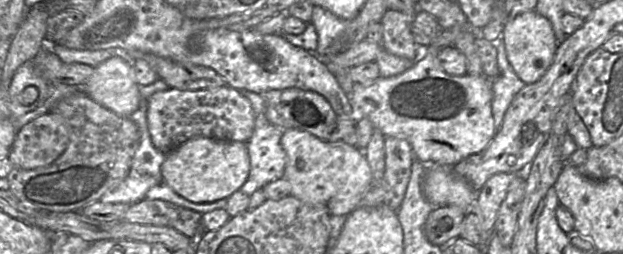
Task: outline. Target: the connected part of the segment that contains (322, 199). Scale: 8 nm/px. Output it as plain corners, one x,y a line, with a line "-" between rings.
284,130
281,145
287,161
283,178
291,185
291,195
321,206
330,215
348,216
359,205
373,184
370,166
363,151
345,143
330,143
307,131

